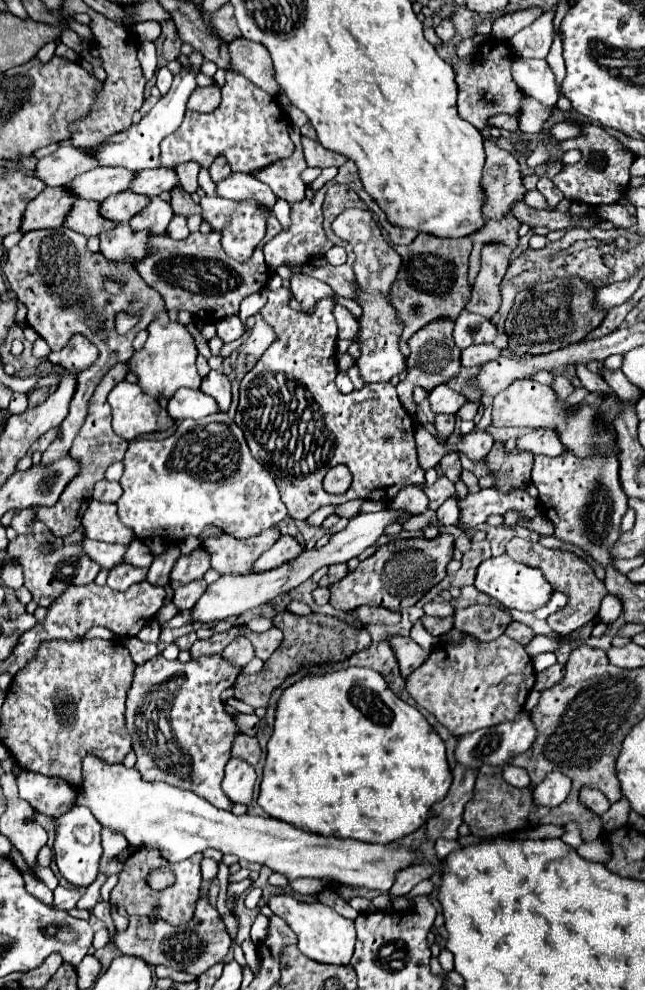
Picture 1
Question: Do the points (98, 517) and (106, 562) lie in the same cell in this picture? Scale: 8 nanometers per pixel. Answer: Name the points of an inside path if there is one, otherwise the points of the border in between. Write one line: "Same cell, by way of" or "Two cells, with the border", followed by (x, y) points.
Two cells, with the border (84, 537), (90, 538), (91, 540), (98, 540), (99, 542), (109, 544), (126, 545)

